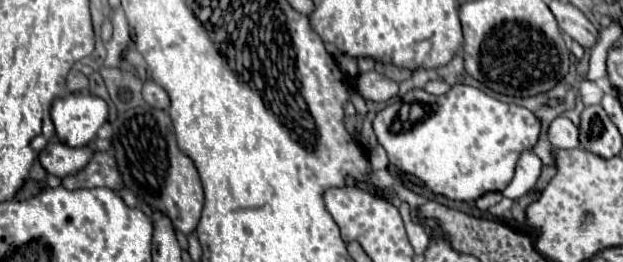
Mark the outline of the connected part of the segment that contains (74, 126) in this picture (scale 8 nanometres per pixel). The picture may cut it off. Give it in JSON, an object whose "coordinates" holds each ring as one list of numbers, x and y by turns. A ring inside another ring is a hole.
{"coordinates":[[71,93,53,101,51,121,61,143,83,147,107,121,107,103,101,97]]}

